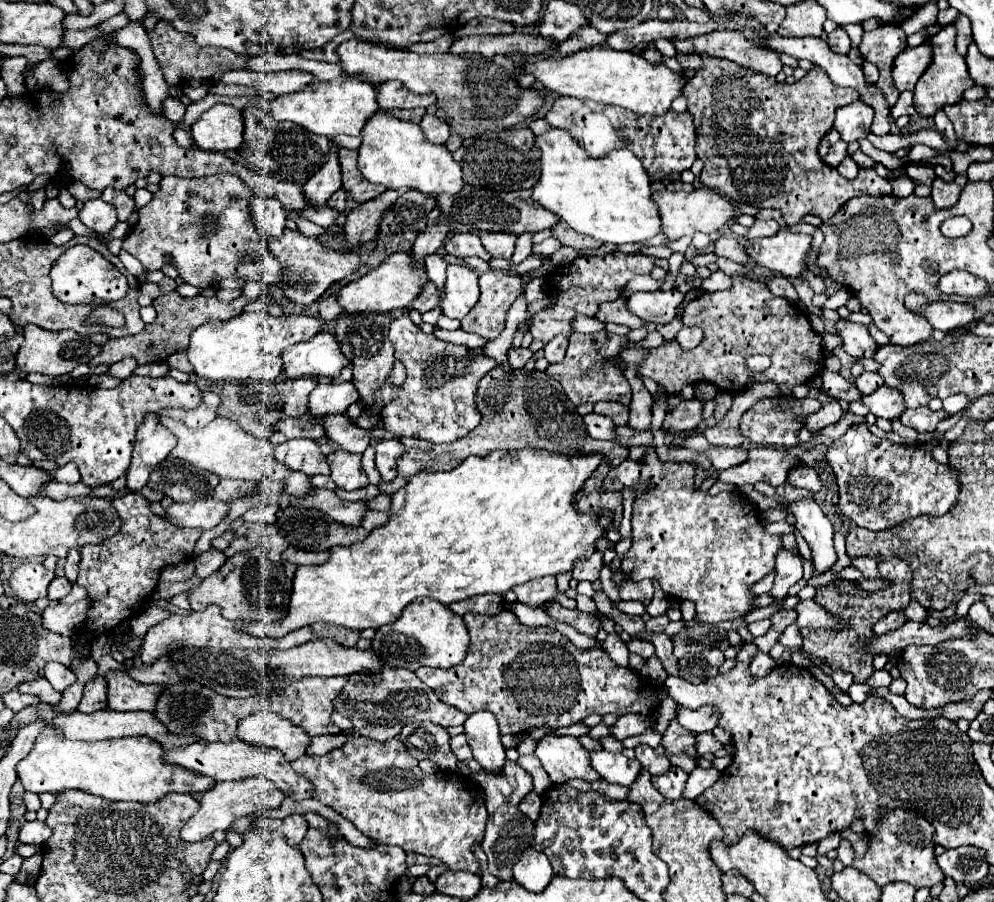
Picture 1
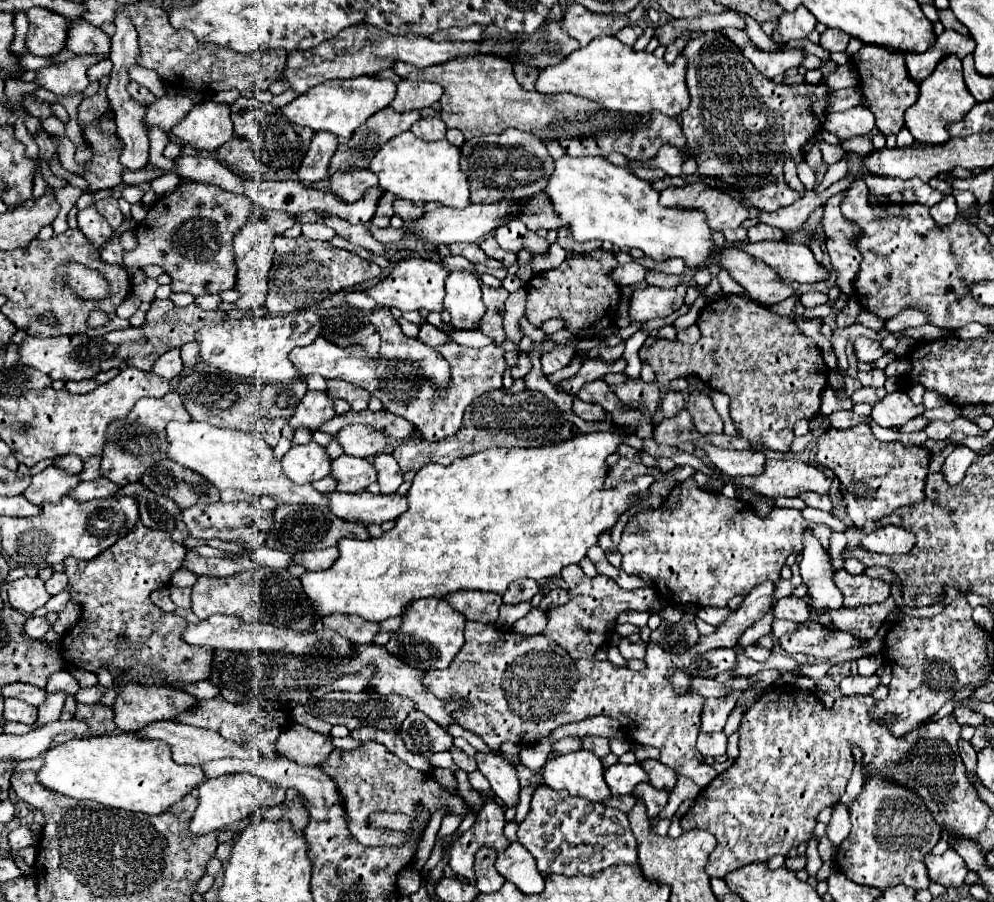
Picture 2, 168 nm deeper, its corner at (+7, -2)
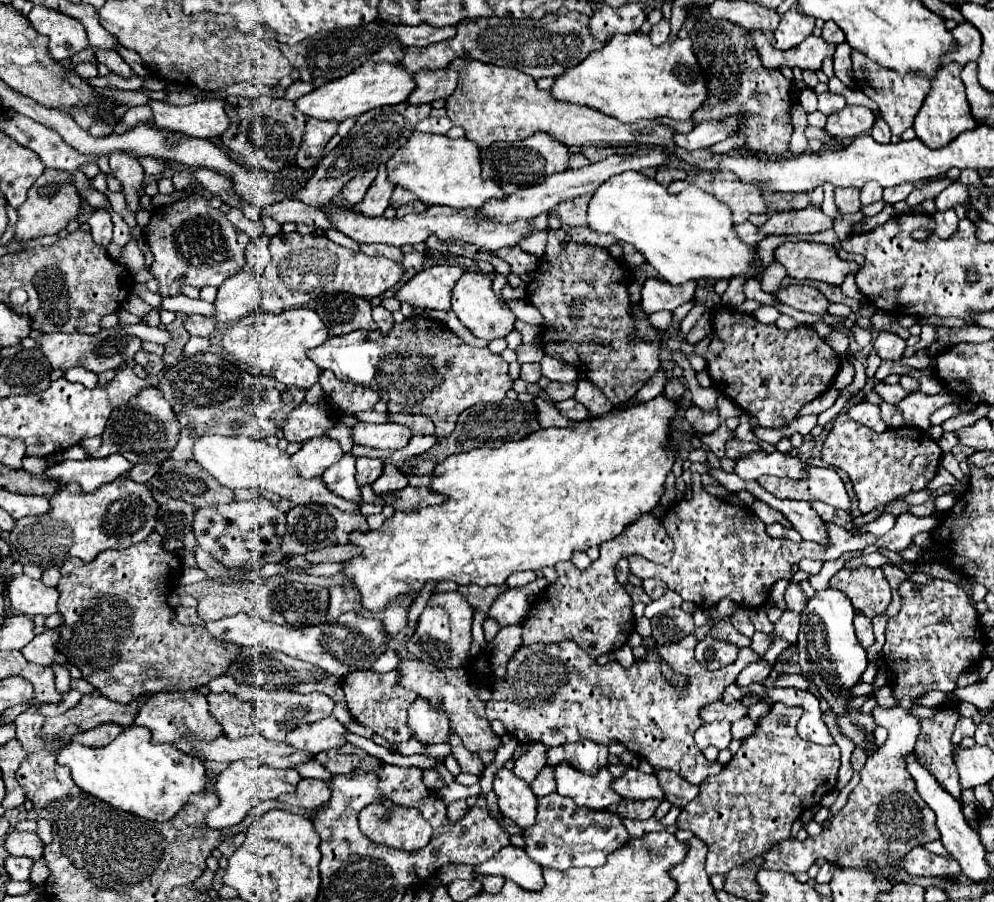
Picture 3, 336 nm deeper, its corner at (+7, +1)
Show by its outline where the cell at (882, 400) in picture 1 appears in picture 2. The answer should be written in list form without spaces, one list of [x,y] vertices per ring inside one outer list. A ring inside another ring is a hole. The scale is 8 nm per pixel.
[[[894,392],[888,394],[884,400],[874,404],[872,418],[876,424],[884,428],[894,428],[894,426],[904,426],[908,420],[920,416],[924,412],[924,404],[916,406],[906,392]]]

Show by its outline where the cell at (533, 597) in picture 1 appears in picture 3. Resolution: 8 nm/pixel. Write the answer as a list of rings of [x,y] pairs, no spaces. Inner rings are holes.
[[[538,577],[536,581],[524,585],[524,587],[508,587],[496,601],[488,617],[496,619],[502,627],[506,625],[516,625],[526,619],[530,605],[528,605],[528,595],[530,593],[540,593],[546,587],[546,579]]]

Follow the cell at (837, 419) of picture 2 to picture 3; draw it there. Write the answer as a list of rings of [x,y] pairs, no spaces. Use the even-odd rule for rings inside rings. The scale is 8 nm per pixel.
[[[856,403],[856,405],[852,405],[852,407],[846,411],[846,415],[848,415],[852,421],[856,421],[856,423],[862,423],[862,425],[874,429],[876,433],[882,433],[882,431],[888,429],[886,423],[880,419],[880,409],[878,409],[878,405]]]

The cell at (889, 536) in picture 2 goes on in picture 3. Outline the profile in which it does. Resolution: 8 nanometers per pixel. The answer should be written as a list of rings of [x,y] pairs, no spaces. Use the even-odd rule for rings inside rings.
[[[694,473],[692,497],[678,501],[662,519],[666,533],[674,541],[672,563],[652,563],[642,555],[630,555],[628,561],[634,575],[642,579],[662,579],[668,589],[676,591],[684,601],[692,601],[700,609],[716,605],[722,597],[730,597],[742,607],[760,607],[768,601],[770,587],[778,579],[790,579],[792,565],[804,557],[816,561],[834,561],[842,553],[862,551],[866,545],[886,547],[900,553],[912,545],[912,539],[918,533],[932,531],[934,523],[938,523],[938,517],[916,517],[906,513],[896,519],[896,525],[884,537],[876,537],[872,533],[852,535],[834,523],[824,523],[828,545],[814,541],[794,543],[786,537],[774,539],[766,533],[766,525],[748,507],[730,505],[728,501],[720,501],[718,497],[706,493],[700,483],[700,475]]]

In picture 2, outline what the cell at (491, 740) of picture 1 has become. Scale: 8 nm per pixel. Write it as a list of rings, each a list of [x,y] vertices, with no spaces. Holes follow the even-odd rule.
[[[476,754],[478,770],[486,776],[492,786],[492,792],[504,802],[504,806],[518,806],[520,798],[520,782],[516,776],[516,768],[512,768],[502,756],[496,754]]]

